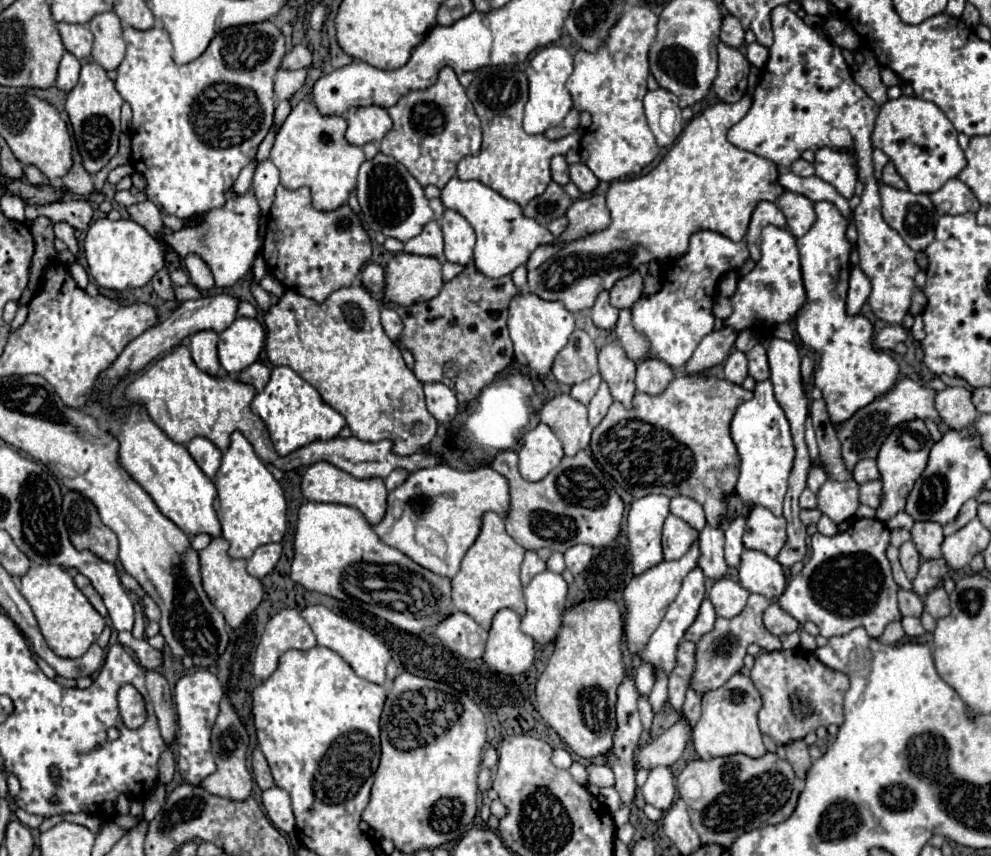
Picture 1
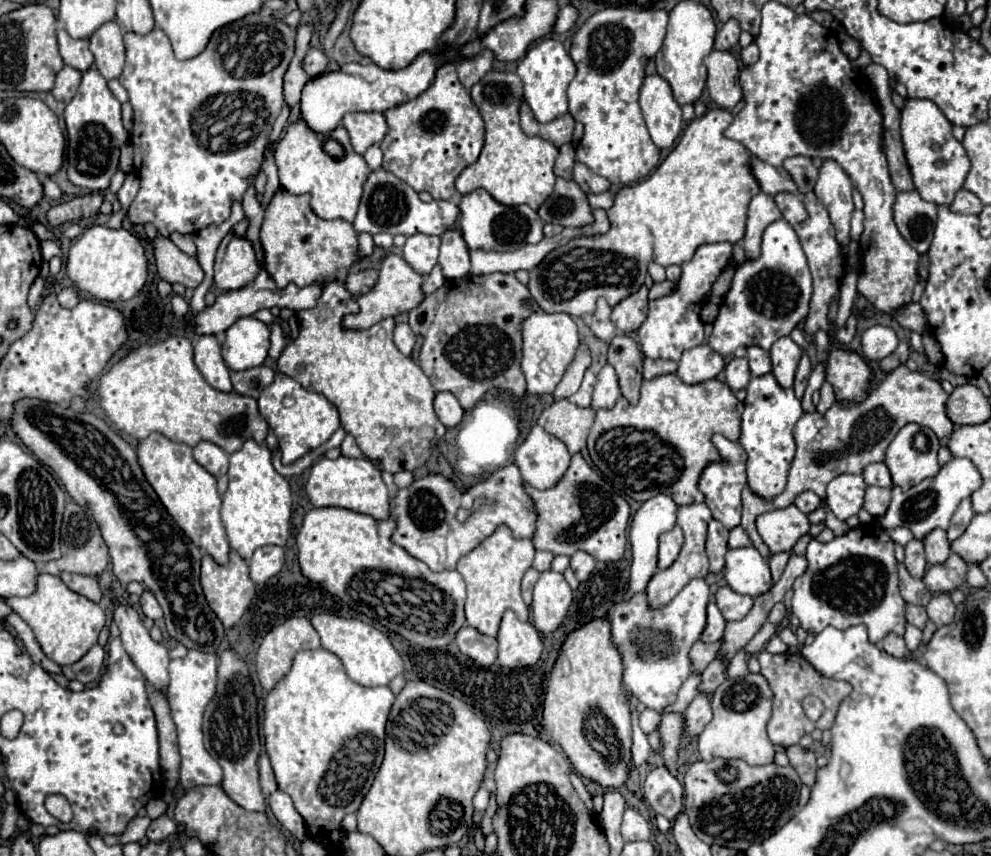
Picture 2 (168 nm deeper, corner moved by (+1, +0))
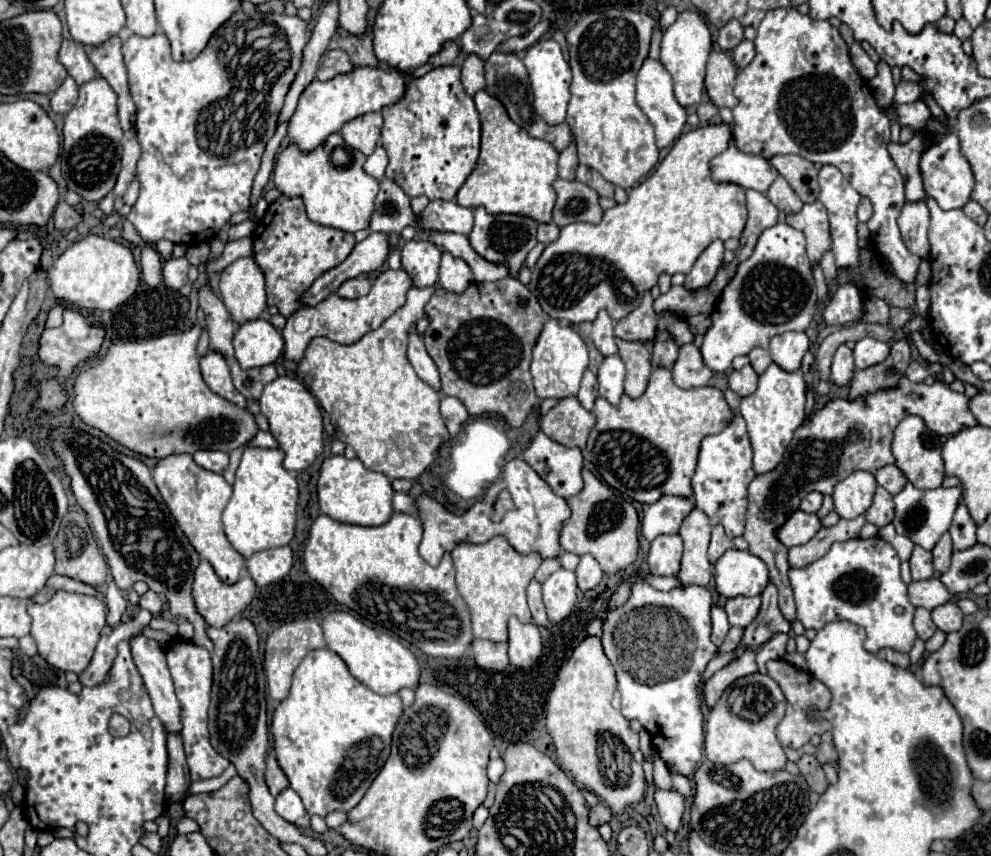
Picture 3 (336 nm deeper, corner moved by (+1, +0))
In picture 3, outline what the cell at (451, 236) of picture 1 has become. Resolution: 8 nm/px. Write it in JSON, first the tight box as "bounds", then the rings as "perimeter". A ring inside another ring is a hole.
{"bounds":[439,252,473,292],"perimeter":[[[443,252],[441,268],[439,268],[439,286],[451,292],[463,292],[471,282],[473,282],[473,274],[467,262],[451,256],[449,252]]]}

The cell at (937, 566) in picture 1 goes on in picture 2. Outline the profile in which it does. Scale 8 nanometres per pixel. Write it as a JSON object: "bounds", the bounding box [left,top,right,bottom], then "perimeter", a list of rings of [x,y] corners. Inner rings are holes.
{"bounds":[923,552,971,594],"perimeter":[[[953,552],[947,562],[929,566],[923,576],[923,582],[927,584],[927,588],[931,588],[933,594],[953,592],[965,582],[969,566],[971,566],[969,562],[965,562],[959,554]]]}

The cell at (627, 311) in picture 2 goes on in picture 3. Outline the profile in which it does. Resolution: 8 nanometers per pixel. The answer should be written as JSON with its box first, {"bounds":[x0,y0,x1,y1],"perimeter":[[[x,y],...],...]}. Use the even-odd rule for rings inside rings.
{"bounds":[615,292,657,340],"perimeter":[[[651,292],[643,294],[643,302],[635,312],[627,314],[615,324],[615,336],[623,340],[653,340],[657,330],[657,312],[653,310]]]}

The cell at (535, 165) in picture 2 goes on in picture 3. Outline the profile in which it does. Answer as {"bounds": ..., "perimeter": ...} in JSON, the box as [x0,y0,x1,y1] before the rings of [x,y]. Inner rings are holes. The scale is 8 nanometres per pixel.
{"bounds":[457,90,559,222],"perimeter":[[[485,90],[475,94],[475,106],[481,116],[481,154],[475,170],[459,188],[457,202],[467,208],[485,206],[489,214],[523,214],[537,222],[551,222],[559,152],[547,140],[531,138],[519,128],[507,116],[503,104]]]}

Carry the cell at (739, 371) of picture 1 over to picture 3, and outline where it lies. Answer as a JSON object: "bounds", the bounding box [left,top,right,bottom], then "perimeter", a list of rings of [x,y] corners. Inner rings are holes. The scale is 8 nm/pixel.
{"bounds":[729,364,757,398],"perimeter":[[[747,364],[747,366],[743,366],[741,370],[733,370],[731,374],[729,374],[729,388],[733,390],[733,392],[737,392],[741,398],[743,396],[749,396],[749,394],[753,394],[755,392],[755,388],[757,388],[757,372]]]}

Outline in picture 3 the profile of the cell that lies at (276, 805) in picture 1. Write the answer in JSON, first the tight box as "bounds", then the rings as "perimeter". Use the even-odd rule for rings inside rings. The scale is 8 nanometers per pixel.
{"bounds":[275,788,309,828],"perimeter":[[[285,788],[277,798],[275,798],[275,812],[285,818],[287,822],[299,826],[299,828],[309,828],[309,814],[303,808],[301,798],[297,796],[295,790]]]}

